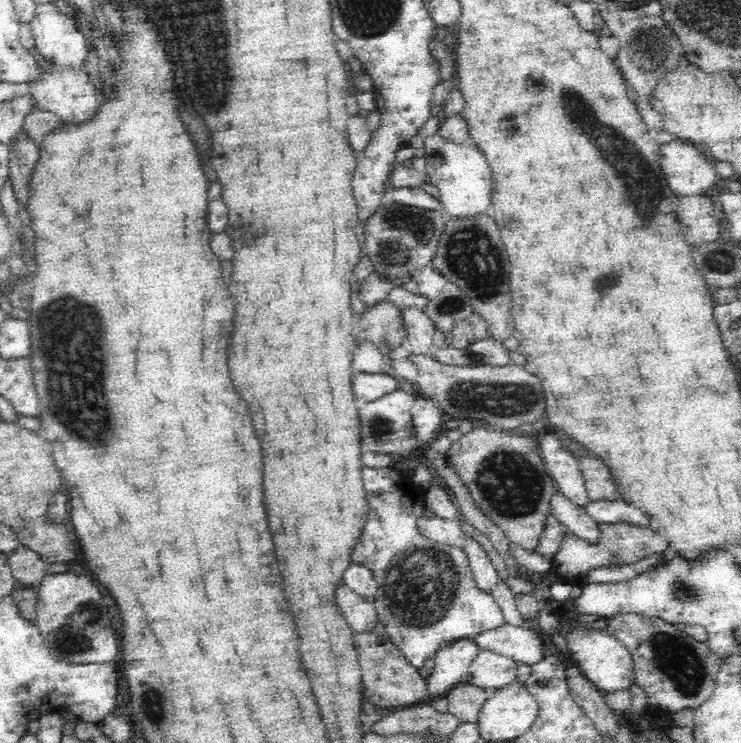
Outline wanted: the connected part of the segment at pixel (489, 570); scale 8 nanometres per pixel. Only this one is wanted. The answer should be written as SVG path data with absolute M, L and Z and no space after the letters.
M465 534L464 548L468 556L474 580L484 592L491 592L494 585L498 582L498 572L490 560L490 556L486 554L486 550L482 548L482 544L478 540L474 540L470 534Z

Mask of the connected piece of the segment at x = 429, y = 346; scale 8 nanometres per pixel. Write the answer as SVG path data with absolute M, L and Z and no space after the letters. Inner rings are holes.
M404 307L401 309L401 317L412 355L428 355L434 353L434 332L436 330L434 321L428 316L424 309L416 307Z

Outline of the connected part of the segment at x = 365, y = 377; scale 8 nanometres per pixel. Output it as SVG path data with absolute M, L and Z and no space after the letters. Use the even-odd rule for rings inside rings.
M358 372L353 376L355 398L370 402L398 389L398 381L388 374Z

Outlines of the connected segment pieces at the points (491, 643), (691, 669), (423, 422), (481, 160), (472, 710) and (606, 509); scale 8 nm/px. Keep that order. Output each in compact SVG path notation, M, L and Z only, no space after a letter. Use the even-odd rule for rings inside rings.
M504 625L486 632L475 638L479 650L491 650L496 654L507 656L516 662L532 666L543 656L543 642L538 637L536 627L531 625Z
M618 611L610 615L606 628L601 631L613 636L631 654L635 682L642 686L651 709L669 713L697 709L710 698L724 659L712 651L706 641L694 640L682 631L682 627L660 617L647 617L632 611Z
M422 396L414 399L410 414L418 445L429 445L438 438L446 417L436 401Z
M438 133L425 138L424 158L427 165L425 170L430 177L430 182L437 186L445 213L450 217L474 216L478 212L484 212L490 202L492 192L492 170L488 166L488 160L484 152L474 146L472 141L454 143L450 139Z
M468 682L460 683L446 694L449 712L458 717L461 723L477 724L480 708L484 701L492 697L492 689L479 688Z
M595 500L585 506L586 512L600 524L632 523L644 526L649 523L647 515L637 508L616 500Z

